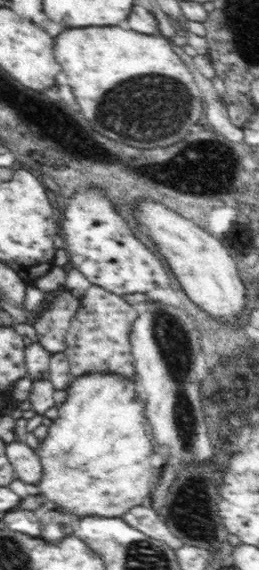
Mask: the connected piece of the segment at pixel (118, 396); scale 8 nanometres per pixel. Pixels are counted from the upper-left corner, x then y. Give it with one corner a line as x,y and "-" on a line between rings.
91,372
91,374
83,374
79,378
73,378
66,391
67,397
58,408
58,417
52,420
52,424
48,426
47,436
39,442
37,453
42,464
42,475
40,481
36,484
37,488
39,488
40,494
43,494
45,501
53,504
53,510
57,508
63,514
69,514
69,510
71,510
71,514
75,514
79,518
85,518
85,516
119,518
129,509
141,505
145,496
151,496
157,480
161,478
161,468
154,468
149,463
150,456
153,454
153,446
144,415
144,400
139,398
134,380
128,380
120,374
109,374
108,372

